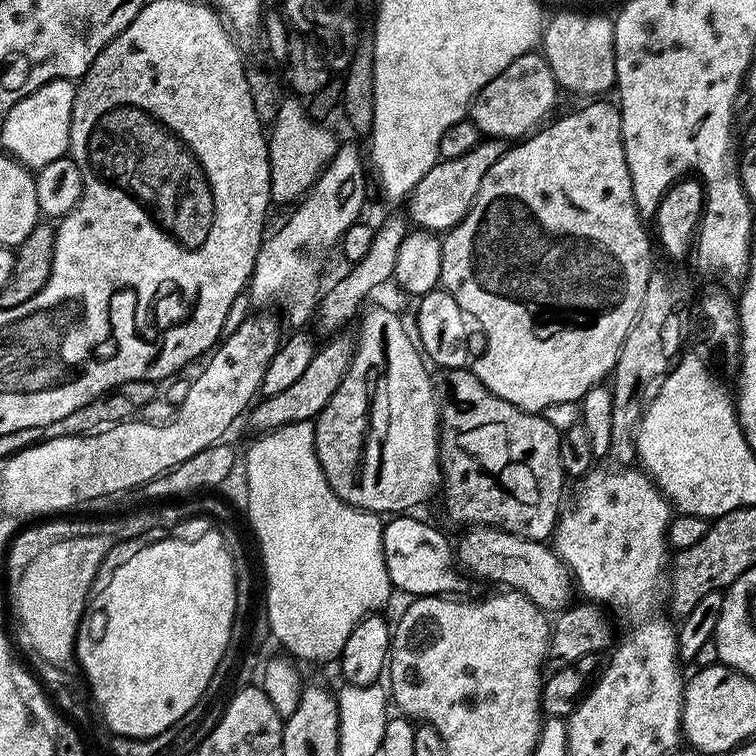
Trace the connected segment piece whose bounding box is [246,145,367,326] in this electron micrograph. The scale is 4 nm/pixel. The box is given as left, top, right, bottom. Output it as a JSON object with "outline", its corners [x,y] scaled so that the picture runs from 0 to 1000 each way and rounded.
{"outline":[[[451,192],[446,194],[444,204],[434,216],[427,230],[418,238],[417,246],[406,255],[392,272],[384,288],[361,311],[360,308],[344,324],[344,335],[336,347],[333,368],[328,373],[327,389],[332,393],[332,401],[340,409],[349,410],[353,402],[376,402],[376,413],[386,431],[402,431],[414,422],[419,409],[421,393],[426,386],[423,378],[423,358],[429,354],[429,337],[438,328],[443,329],[451,313],[463,299],[478,290],[478,280],[484,270],[484,220],[479,217],[479,209],[474,197],[466,193]]]}

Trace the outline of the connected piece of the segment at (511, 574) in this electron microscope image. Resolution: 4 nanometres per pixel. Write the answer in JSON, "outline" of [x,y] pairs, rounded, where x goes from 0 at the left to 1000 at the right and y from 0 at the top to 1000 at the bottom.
{"outline":[[[626,694],[612,704],[601,720],[601,738],[610,753],[616,751],[635,765],[689,783],[725,812],[739,811],[758,798],[759,763],[724,718],[697,714],[646,694]]]}

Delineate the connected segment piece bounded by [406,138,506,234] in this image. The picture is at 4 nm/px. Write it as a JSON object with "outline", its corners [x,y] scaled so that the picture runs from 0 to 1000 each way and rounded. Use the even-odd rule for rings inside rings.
{"outline":[[[655,183],[636,184],[634,190],[622,198],[622,204],[611,204],[611,209],[595,209],[582,212],[573,222],[563,225],[563,230],[548,246],[545,258],[538,261],[537,284],[541,292],[552,303],[574,307],[578,310],[591,310],[595,303],[622,278],[627,262],[632,257],[632,246],[638,246],[638,235],[643,235],[643,225],[664,209],[669,200],[669,190],[665,185]]]}

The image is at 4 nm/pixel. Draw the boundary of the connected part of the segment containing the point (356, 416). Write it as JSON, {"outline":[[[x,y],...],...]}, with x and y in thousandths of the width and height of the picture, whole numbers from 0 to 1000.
{"outline":[[[492,407],[487,414],[483,415],[481,413],[475,419],[476,440],[470,440],[468,444],[471,466],[466,470],[463,484],[458,489],[447,516],[442,516],[439,533],[433,534],[415,557],[418,563],[418,599],[421,601],[421,611],[431,627],[431,638],[437,638],[437,643],[442,648],[442,653],[447,653],[447,659],[452,659],[460,667],[467,667],[471,672],[480,672],[484,677],[540,680],[550,675],[550,671],[560,661],[569,660],[575,651],[578,655],[585,640],[582,628],[582,534],[579,533],[578,515],[575,519],[574,515],[566,513],[567,483],[565,480],[561,480],[562,483],[556,481],[556,476],[558,478],[557,462],[548,458],[542,442],[537,442],[532,437],[525,419],[522,417],[519,419],[517,415],[519,413],[513,407]]]}

